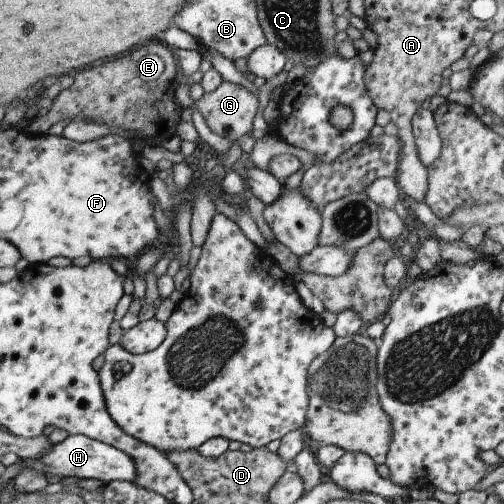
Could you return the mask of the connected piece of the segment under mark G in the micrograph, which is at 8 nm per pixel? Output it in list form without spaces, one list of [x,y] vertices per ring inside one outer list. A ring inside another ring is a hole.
[[[228,81],[221,84],[213,92],[204,93],[201,98],[191,104],[201,114],[207,128],[214,134],[227,140],[227,145],[233,143],[244,134],[250,134],[253,116],[257,114],[257,96],[251,94],[245,87]]]

